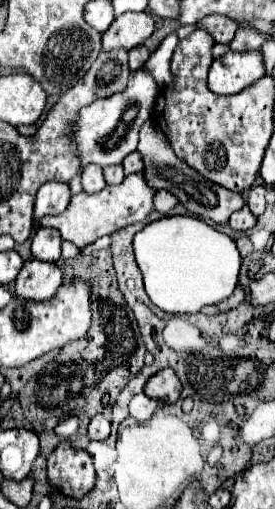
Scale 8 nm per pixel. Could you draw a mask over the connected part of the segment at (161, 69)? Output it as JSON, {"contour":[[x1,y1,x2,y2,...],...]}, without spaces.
{"contour":[[175,31,169,33,169,35,163,39,163,43,159,45,159,49,157,49,155,53,151,53,151,57,149,57,147,65,145,65,145,69,149,69,151,75,157,79,157,85,159,85,159,87,169,85,169,81,173,79,171,69,169,69,169,59,171,59,171,55,173,55,173,49,177,47,177,39,179,39,179,37,177,37]]}

